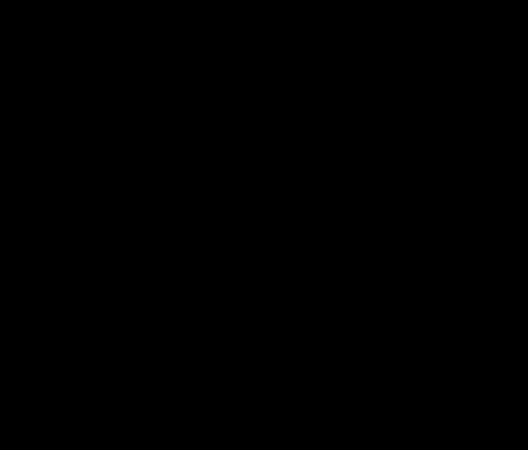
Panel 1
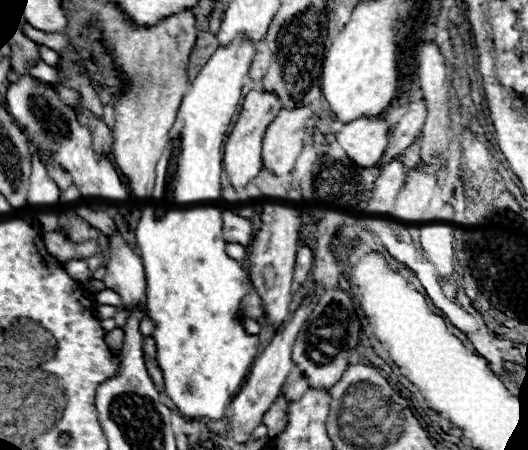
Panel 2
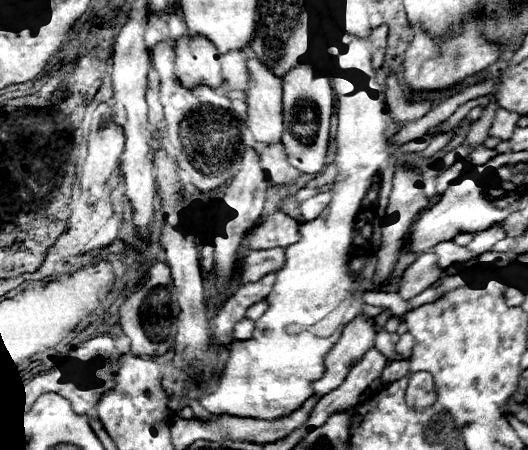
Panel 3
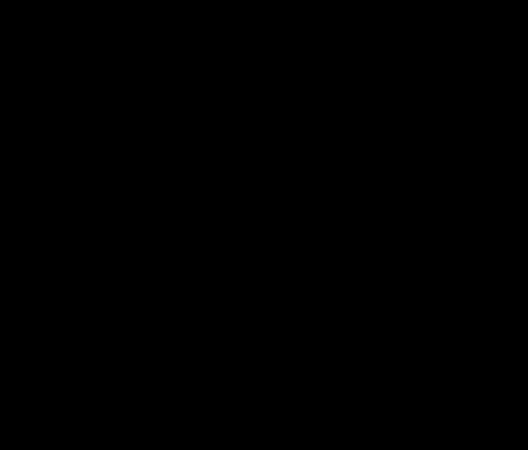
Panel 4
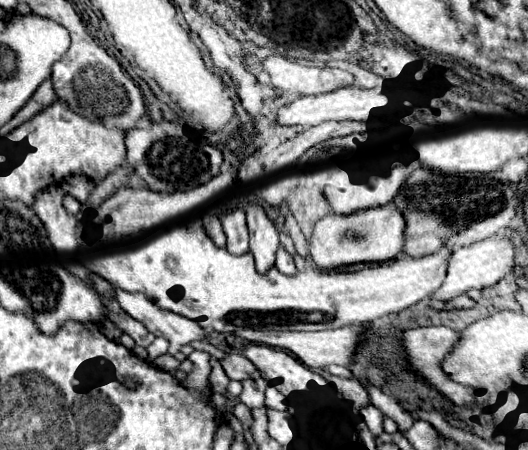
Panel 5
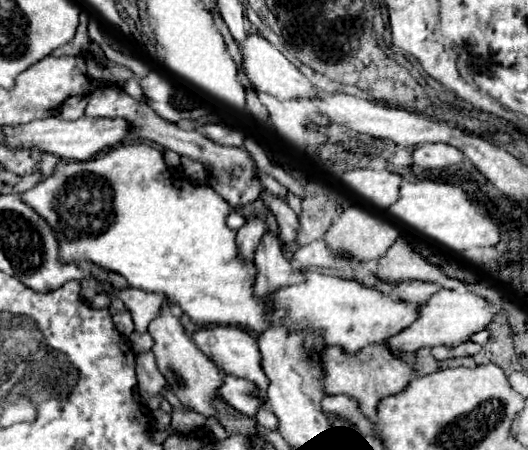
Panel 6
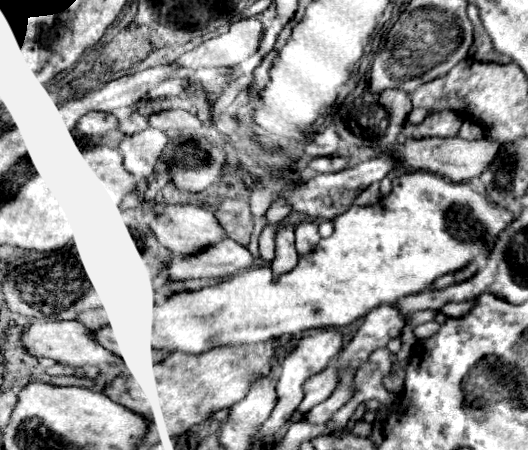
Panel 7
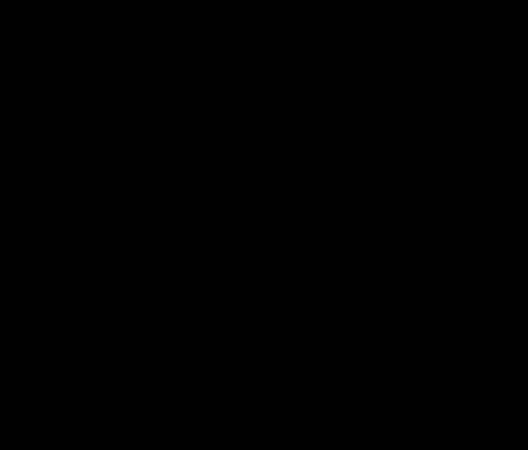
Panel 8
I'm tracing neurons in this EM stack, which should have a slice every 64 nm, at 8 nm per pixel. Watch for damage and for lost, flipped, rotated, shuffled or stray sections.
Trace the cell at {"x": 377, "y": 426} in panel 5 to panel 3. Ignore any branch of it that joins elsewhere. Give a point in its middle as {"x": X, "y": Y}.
{"x": 481, "y": 156}

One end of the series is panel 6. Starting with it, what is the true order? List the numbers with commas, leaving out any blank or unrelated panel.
6, 7, 2, 5, 3

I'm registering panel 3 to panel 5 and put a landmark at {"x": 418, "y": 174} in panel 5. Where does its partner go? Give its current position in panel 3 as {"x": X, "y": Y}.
{"x": 257, "y": 57}

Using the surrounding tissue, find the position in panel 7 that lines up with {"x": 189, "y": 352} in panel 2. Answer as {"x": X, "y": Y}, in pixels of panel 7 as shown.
{"x": 430, "y": 237}

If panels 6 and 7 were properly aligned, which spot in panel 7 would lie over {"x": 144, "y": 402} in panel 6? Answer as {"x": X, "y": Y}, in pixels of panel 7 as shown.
{"x": 399, "y": 404}

